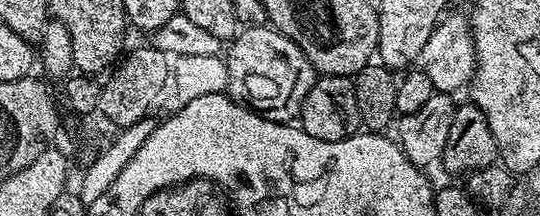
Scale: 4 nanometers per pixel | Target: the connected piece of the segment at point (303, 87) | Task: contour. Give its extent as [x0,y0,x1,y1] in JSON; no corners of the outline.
[225,24,319,123]

